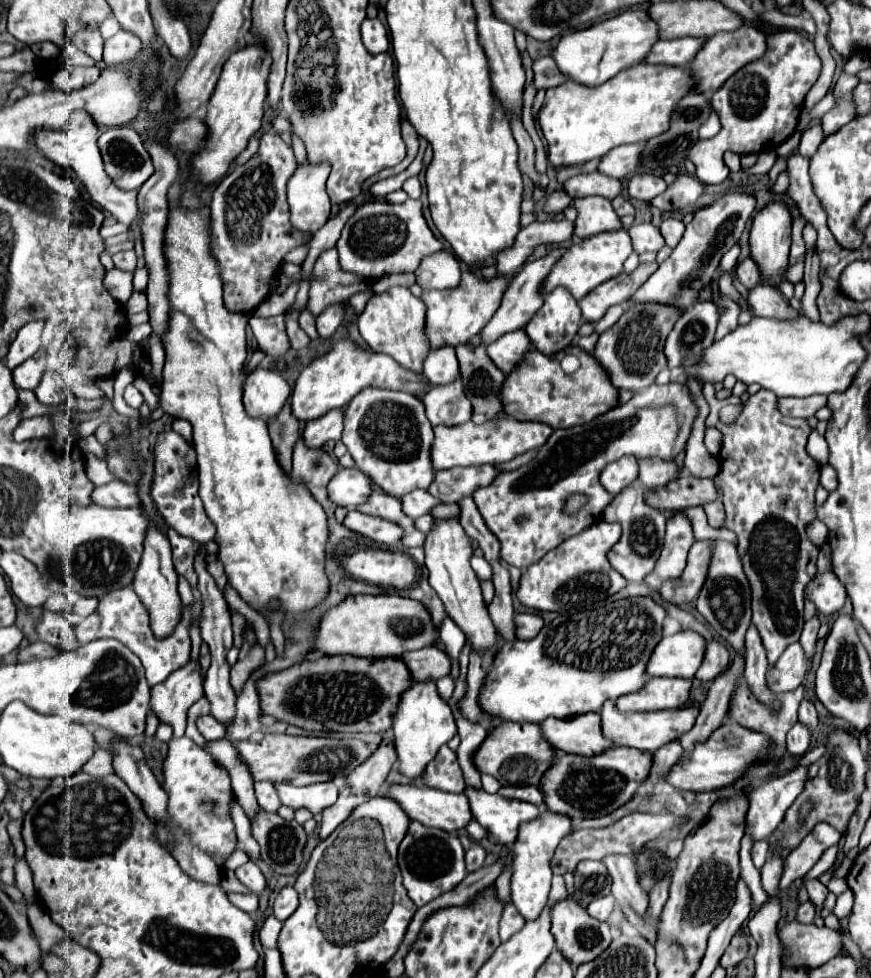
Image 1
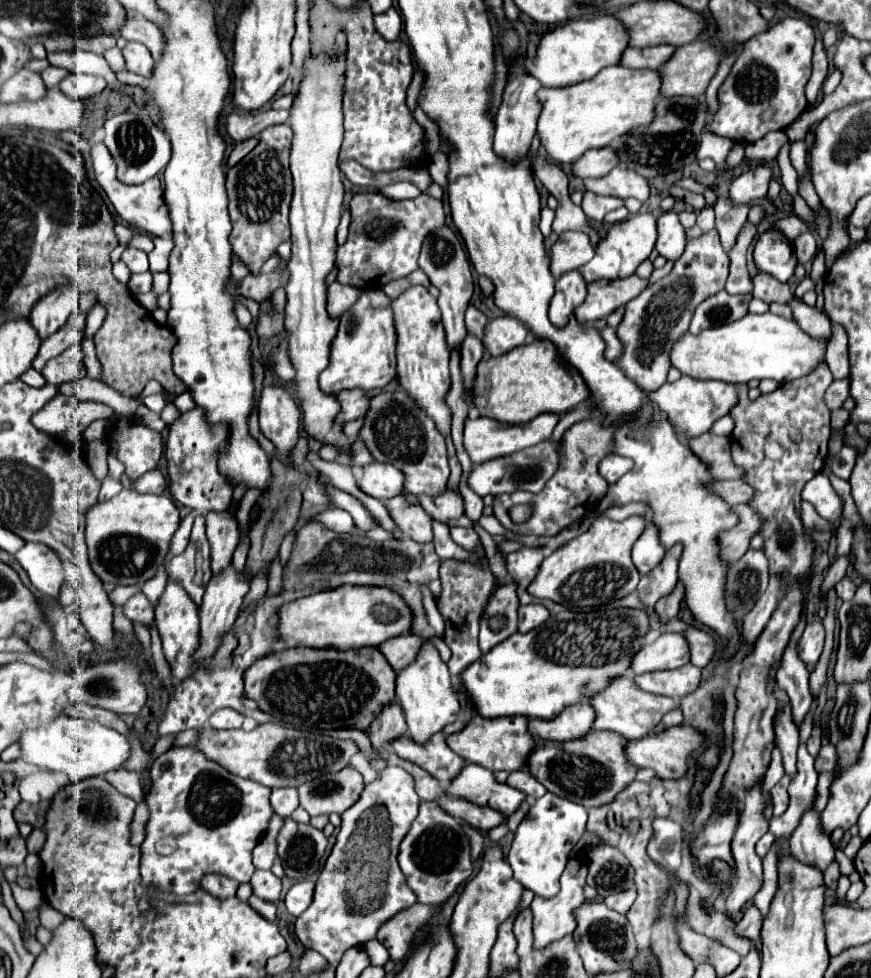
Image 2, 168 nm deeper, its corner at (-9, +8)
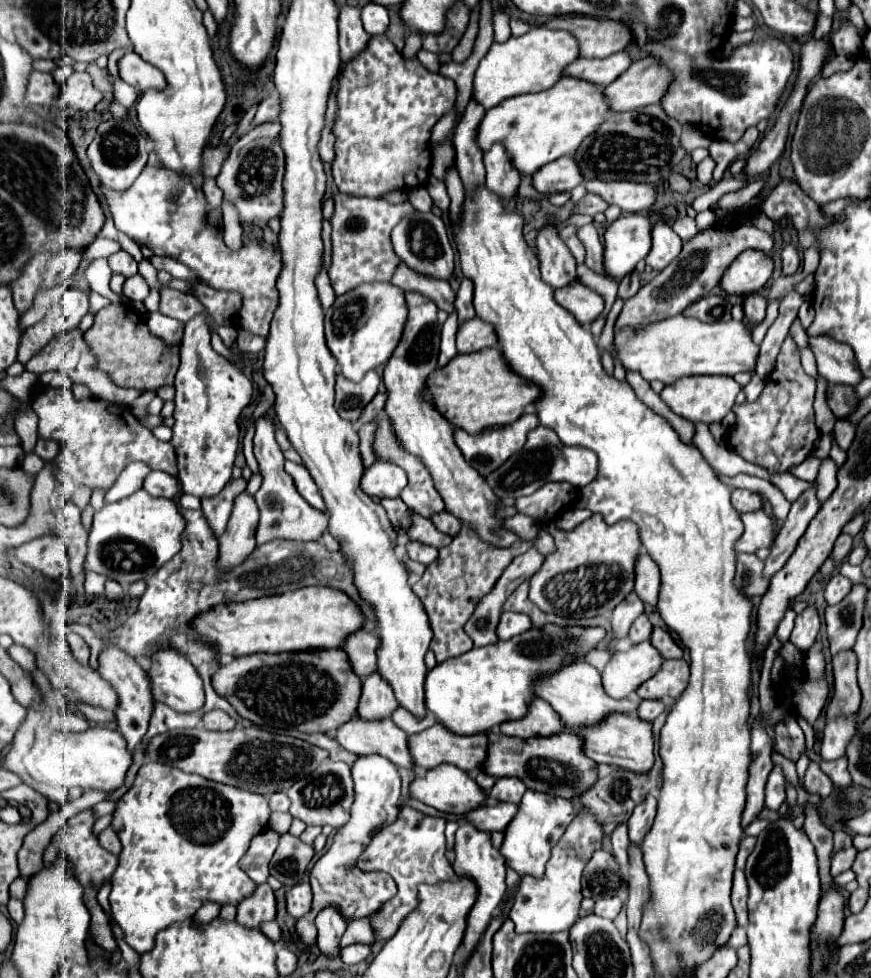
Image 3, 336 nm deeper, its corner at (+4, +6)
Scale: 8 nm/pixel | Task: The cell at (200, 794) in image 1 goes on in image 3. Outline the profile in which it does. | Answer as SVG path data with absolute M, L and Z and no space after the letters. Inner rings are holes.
M146 762L138 770L134 786L118 800L112 820L112 828L118 832L122 842L122 852L118 856L118 868L112 874L110 908L114 922L124 932L124 940L138 954L148 952L154 946L158 930L172 922L192 918L204 900L238 904L240 898L252 894L256 884L238 866L238 862L246 854L252 836L266 830L268 818L270 808L262 794L236 790L234 786L212 782L162 762Z

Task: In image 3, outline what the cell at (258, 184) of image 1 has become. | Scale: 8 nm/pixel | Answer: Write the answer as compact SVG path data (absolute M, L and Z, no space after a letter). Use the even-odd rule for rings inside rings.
M272 122L272 124L260 124L256 128L252 128L248 134L240 136L236 144L232 144L230 148L230 156L226 158L216 184L218 188L224 192L224 200L234 204L240 216L240 224L250 224L250 226L264 226L270 220L274 220L280 210L282 210L282 178L284 178L284 152L280 150L278 144L278 132L280 132L280 124Z

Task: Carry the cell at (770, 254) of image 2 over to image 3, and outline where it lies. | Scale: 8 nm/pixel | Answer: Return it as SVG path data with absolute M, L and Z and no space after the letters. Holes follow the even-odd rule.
M746 250L732 262L732 266L728 266L720 284L728 294L744 296L748 292L758 292L760 288L764 288L772 272L774 272L772 256L758 250Z

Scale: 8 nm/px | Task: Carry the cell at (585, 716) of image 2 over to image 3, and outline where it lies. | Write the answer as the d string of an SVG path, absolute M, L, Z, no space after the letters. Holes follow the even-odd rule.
M542 698L532 702L532 714L528 714L528 718L520 718L520 722L504 722L504 726L500 726L502 734L518 738L554 736L560 734L562 730L564 730L562 716Z

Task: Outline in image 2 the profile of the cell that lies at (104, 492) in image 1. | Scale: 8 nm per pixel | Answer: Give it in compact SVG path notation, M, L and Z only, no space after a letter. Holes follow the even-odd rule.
M153 470L153 472L145 472L145 476L141 476L139 480L133 482L133 490L137 492L143 492L143 494L163 494L167 488L167 478L159 472L159 470Z

